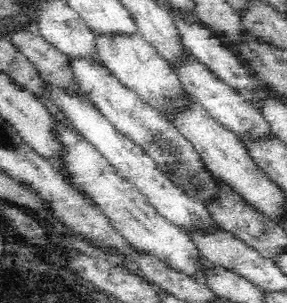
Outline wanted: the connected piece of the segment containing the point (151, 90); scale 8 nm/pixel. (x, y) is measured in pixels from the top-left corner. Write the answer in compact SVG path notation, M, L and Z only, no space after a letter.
M137 32L123 37L96 38L100 57L110 73L131 90L148 108L162 115L162 118L175 122L191 104L195 104L193 95L185 89L178 74L155 53L155 49Z

